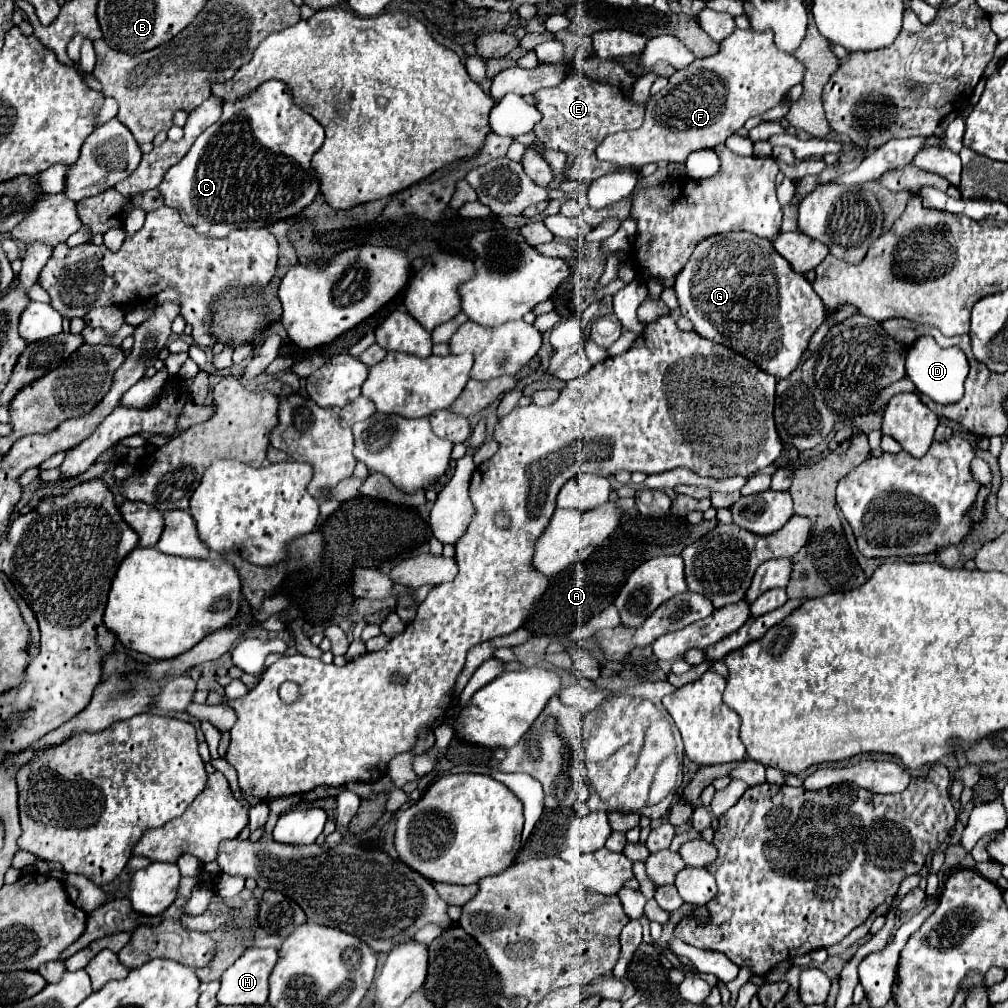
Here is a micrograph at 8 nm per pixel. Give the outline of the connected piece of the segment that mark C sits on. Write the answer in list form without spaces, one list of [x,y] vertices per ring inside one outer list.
[[[266,81],[256,91],[226,101],[222,117],[210,125],[184,155],[180,163],[168,169],[160,183],[164,205],[180,211],[184,223],[192,225],[198,235],[226,237],[234,229],[260,229],[304,211],[320,193],[320,179],[312,167],[312,155],[324,143],[324,127],[294,103],[286,83]]]

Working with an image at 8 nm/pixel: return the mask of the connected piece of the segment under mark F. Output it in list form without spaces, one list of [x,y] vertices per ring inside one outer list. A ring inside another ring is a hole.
[[[736,29],[730,37],[726,37],[720,43],[718,53],[704,57],[702,63],[698,63],[696,59],[688,67],[678,69],[668,79],[668,85],[660,93],[648,99],[644,125],[634,131],[622,131],[622,133],[608,135],[596,147],[596,157],[608,163],[616,163],[616,165],[634,165],[636,169],[640,169],[646,163],[658,163],[658,161],[686,163],[690,153],[724,143],[732,133],[736,133],[746,123],[746,119],[764,115],[768,109],[776,107],[794,85],[802,83],[804,71],[806,71],[804,65],[798,59],[794,59],[794,55],[776,49],[772,31],[756,33],[754,29],[748,29],[748,31]]]

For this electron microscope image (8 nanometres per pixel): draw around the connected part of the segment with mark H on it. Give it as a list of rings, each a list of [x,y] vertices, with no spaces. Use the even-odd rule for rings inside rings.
[[[250,947],[220,979],[220,1005],[264,1005],[268,999],[268,975],[278,961],[276,949]]]

